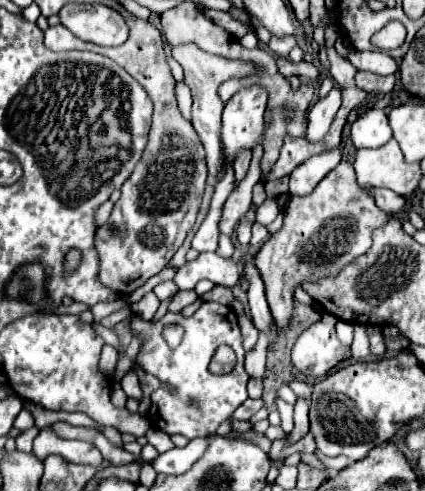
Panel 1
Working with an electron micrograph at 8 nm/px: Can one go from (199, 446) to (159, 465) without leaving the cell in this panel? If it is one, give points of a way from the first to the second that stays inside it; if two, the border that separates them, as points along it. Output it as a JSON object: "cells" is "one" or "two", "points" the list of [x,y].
{"cells":"one","points":[[161,462]]}

